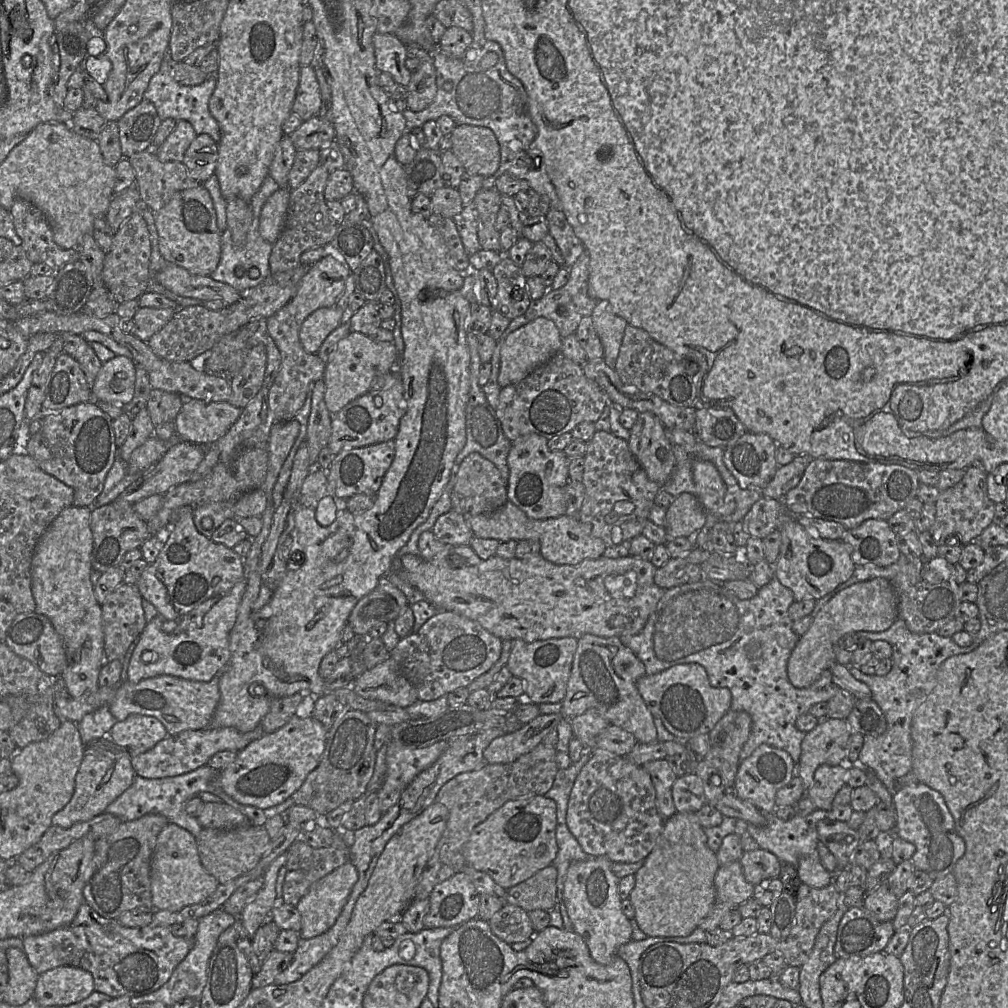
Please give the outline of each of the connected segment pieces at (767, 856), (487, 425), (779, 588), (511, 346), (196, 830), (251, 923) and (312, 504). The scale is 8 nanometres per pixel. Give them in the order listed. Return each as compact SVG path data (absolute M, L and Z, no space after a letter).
M760 848L753 851L744 851L740 863L746 880L754 886L779 878L782 865L774 854Z
M468 333L467 343L470 352L470 389L466 406L466 444L456 457L455 466L470 453L476 452L491 461L500 471L501 477L506 484L509 480L508 454L512 443L504 434L502 424L496 414L496 410L490 405L482 386L479 385L479 373L482 362L478 351L477 336Z
M776 576L759 588L754 597L746 600L727 590L722 582L703 579L670 588L659 601L642 631L637 635L622 635L620 640L644 664L647 675L660 673L678 664L698 663L706 669L713 687L726 687L731 691L730 710L745 711L752 720L749 737L740 752L740 762L750 756L757 747L767 744L786 751L797 765L801 755L801 743L807 733L797 729L797 718L808 713L812 705L828 702L838 686L833 683L829 668L807 688L796 688L789 681L788 660L800 639L792 630L793 621L788 613L793 602L793 592L783 586Z
M538 317L528 324L513 331L506 338L501 348L501 361L498 384L504 388L526 378L537 367L561 352L562 337L555 323L547 318Z
M205 765L185 774L173 777L148 779L136 775L132 785L110 803L105 812L121 818L122 822L134 821L147 814L160 814L165 816L170 823L188 830L197 838L203 827L195 816L191 816L186 812L185 805L187 801L197 797L202 792L216 794L224 803L245 814L250 819L251 824L255 826L264 826L268 819L275 815L286 814L289 808L295 805L291 797L278 805L266 809L241 804L227 795L222 789L220 770Z
M287 852L278 856L267 868L264 874L264 883L257 894L246 904L240 914L241 921L247 936L251 940L258 928L270 918L270 913L276 905L276 881L278 872L286 865Z
M314 467L305 478L299 498L299 504L304 507L316 508L320 500L325 497L332 497L338 511L347 507L345 499L335 495L327 478L327 471Z

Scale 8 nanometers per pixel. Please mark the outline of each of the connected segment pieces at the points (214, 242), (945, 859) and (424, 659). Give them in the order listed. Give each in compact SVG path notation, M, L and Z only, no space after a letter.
M203 184L176 192L168 203L155 213L159 250L168 262L193 275L210 276L221 257L221 232L217 226L212 198Z
M923 783L908 785L893 794L896 810L895 836L912 843L916 850L911 862L916 869L928 873L934 880L953 873L956 862L965 853L965 842L956 832L955 822L945 799Z
M438 611L417 631L402 638L390 652L399 665L401 673L416 689L420 701L432 701L460 688L467 687L477 677L486 673L499 659L503 640L483 628L478 622L466 616L451 612Z

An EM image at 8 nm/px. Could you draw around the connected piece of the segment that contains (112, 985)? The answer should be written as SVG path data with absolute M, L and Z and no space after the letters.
M86 902L69 925L22 940L28 961L38 975L59 966L78 967L92 974L95 991L110 998L158 990L194 945L193 939L174 936L170 927L124 927L116 919L100 916Z

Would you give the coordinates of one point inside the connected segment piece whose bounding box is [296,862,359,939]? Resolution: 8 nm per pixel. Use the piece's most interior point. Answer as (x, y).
(319, 909)

